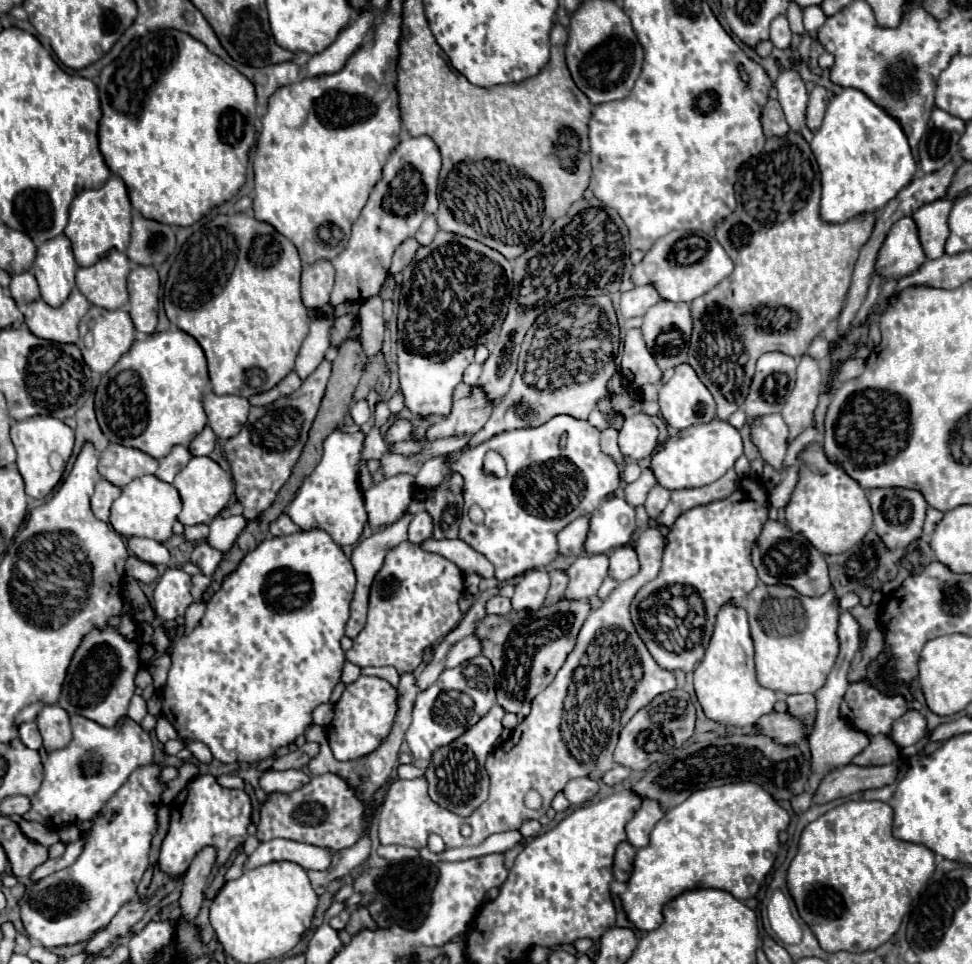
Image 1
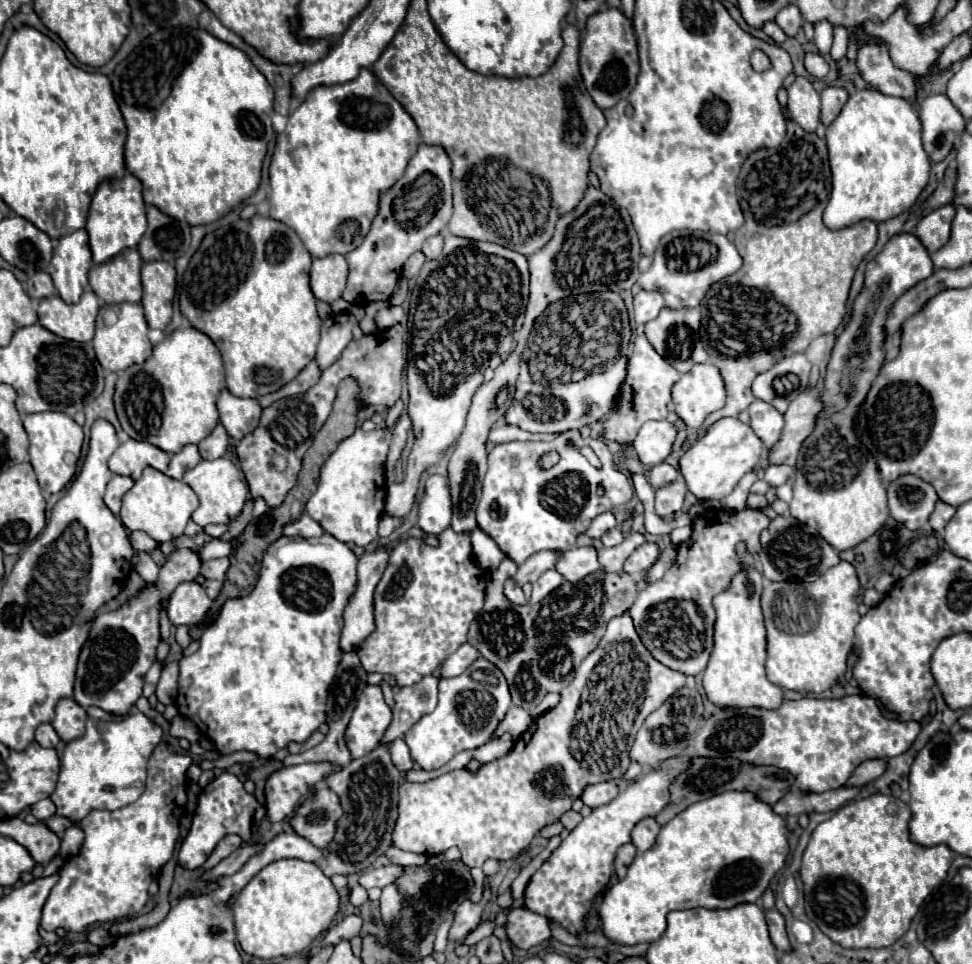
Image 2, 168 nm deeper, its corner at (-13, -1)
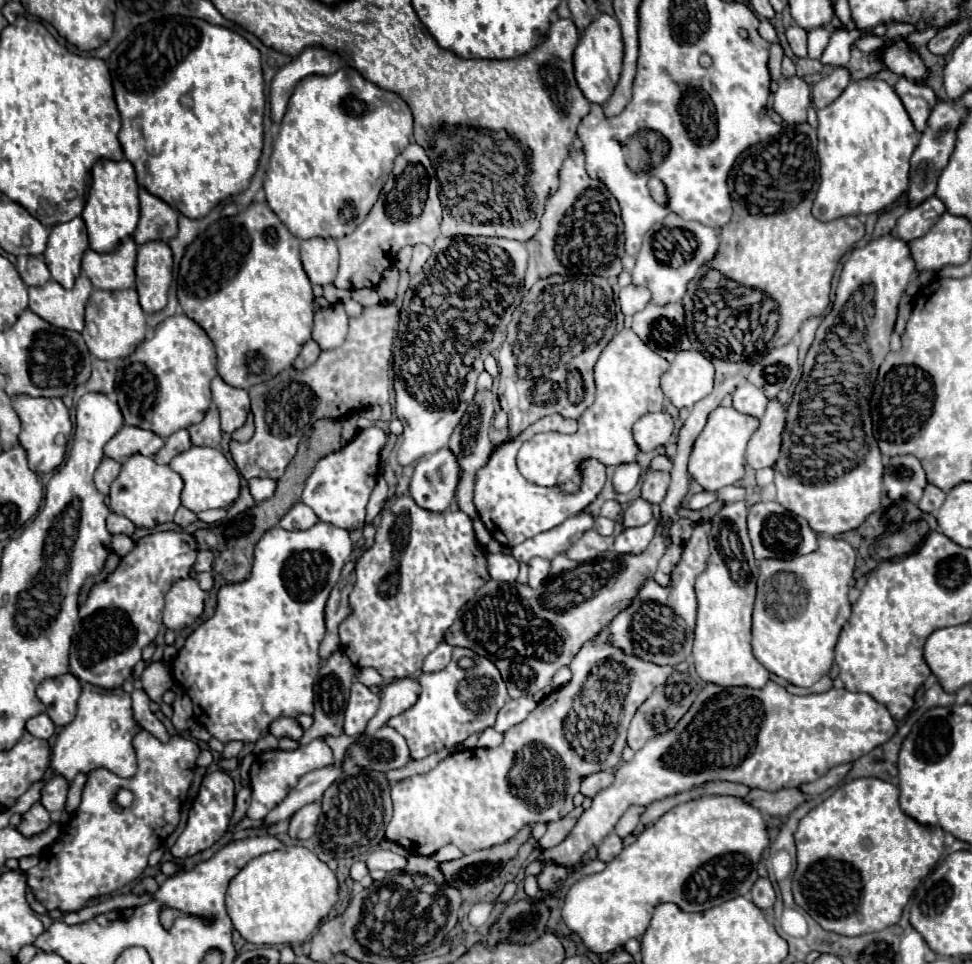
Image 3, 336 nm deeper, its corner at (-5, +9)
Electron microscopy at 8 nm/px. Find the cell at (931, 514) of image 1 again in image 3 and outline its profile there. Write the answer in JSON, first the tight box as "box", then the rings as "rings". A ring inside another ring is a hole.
{"box":[919,485,945,513],"rings":[[[927,485],[923,499],[919,501],[919,509],[925,513],[935,513],[943,505],[943,501],[945,501],[945,493],[935,485]]]}

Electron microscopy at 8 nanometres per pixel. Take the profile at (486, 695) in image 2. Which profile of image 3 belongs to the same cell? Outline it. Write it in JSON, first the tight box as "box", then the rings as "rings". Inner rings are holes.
{"box":[387,647,509,759],"rings":[[[453,647],[453,659],[445,669],[419,675],[417,681],[421,693],[415,705],[387,721],[389,727],[407,739],[413,759],[423,759],[443,747],[453,747],[465,741],[469,735],[493,727],[499,709],[509,699],[499,669],[489,659],[463,647]]]}

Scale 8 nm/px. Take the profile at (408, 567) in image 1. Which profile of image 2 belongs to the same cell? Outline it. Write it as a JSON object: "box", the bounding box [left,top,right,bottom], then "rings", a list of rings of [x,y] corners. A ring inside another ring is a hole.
{"box":[357,529,487,687],"rings":[[[447,529],[439,535],[439,547],[429,547],[425,545],[421,539],[407,539],[403,543],[399,543],[393,551],[391,551],[391,557],[389,557],[389,565],[375,589],[375,631],[357,647],[357,655],[361,659],[361,665],[367,673],[383,673],[383,675],[393,675],[397,679],[397,683],[401,687],[405,685],[415,685],[421,677],[425,675],[431,675],[437,671],[437,667],[447,659],[447,655],[451,655],[453,651],[459,649],[459,645],[463,645],[467,641],[467,629],[469,629],[469,623],[475,619],[475,615],[481,611],[483,607],[483,597],[485,597],[485,585],[487,585],[487,575],[485,571],[479,569],[479,565],[471,559],[471,541],[469,541],[469,535],[455,535],[455,531]]]}

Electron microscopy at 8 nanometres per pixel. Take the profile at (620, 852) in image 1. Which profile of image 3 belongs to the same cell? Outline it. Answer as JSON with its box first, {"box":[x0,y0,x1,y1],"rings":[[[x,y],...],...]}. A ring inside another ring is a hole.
{"box":[597,833,623,863],"rings":[[[611,833],[611,835],[607,835],[607,837],[601,841],[601,845],[597,847],[597,857],[607,863],[607,861],[611,861],[611,857],[617,857],[617,855],[621,853],[621,849],[623,849],[621,837],[619,837],[617,833]]]}

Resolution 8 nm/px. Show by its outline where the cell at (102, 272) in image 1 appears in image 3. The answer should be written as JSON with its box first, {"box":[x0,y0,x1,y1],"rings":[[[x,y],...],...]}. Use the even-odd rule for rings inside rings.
{"box":[81,239,137,289],"rings":[[[127,239],[119,249],[111,253],[97,253],[87,249],[81,267],[95,289],[129,289],[135,285],[135,257],[137,243]]]}

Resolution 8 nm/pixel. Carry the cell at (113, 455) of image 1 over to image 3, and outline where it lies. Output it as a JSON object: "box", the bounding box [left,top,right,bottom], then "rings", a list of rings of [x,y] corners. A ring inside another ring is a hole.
{"box":[105,425,163,463],"rings":[[[123,425],[121,431],[105,445],[105,457],[115,459],[117,463],[127,461],[127,457],[141,453],[153,457],[163,447],[163,437],[155,435],[153,431],[139,429],[133,425]]]}

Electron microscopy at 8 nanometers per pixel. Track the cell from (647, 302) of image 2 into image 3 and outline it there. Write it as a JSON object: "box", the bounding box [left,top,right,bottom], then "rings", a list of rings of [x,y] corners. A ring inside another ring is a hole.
{"box":[619,285,651,315],"rings":[[[627,285],[619,291],[619,305],[623,315],[633,315],[639,309],[643,309],[643,305],[647,305],[651,301],[651,293],[647,287],[637,287],[637,285]]]}

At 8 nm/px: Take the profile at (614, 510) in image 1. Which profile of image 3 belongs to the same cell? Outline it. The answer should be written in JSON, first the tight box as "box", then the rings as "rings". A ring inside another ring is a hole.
{"box":[595,517,615,535],"rings":[[[597,517],[597,521],[595,521],[595,531],[601,533],[601,535],[613,535],[615,523],[613,523],[611,519],[607,519],[607,517]]]}

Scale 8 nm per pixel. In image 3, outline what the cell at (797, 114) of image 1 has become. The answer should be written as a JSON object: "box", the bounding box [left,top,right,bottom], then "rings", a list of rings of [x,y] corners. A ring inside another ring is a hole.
{"box":[773,77,811,123],"rings":[[[801,77],[779,79],[779,89],[773,95],[773,109],[787,123],[805,123],[807,107],[811,105],[811,89]]]}

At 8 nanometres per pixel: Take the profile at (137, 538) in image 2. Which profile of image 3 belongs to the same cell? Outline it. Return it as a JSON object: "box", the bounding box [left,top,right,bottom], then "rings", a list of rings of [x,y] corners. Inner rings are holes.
{"box":[107,513,135,535],"rings":[[[111,513],[109,517],[107,517],[107,529],[109,529],[109,533],[123,533],[123,535],[133,535],[133,531],[135,531],[135,525],[127,519],[127,517],[123,517],[123,515],[117,515],[117,513]]]}

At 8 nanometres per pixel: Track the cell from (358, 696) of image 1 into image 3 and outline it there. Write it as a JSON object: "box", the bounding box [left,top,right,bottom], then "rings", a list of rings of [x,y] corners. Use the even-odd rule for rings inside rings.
{"box":[343,683,379,735],"rings":[[[355,683],[351,689],[351,699],[347,703],[343,731],[347,735],[361,733],[367,727],[367,721],[377,713],[377,709],[379,709],[379,697],[371,693],[365,685]]]}

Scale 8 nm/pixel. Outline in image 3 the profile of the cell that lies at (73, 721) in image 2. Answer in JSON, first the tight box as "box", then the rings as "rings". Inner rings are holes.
{"box":[37,673,81,725],"rings":[[[73,673],[45,679],[37,687],[37,697],[45,705],[45,713],[55,721],[55,725],[69,725],[77,715],[77,699],[81,693],[81,683]]]}

